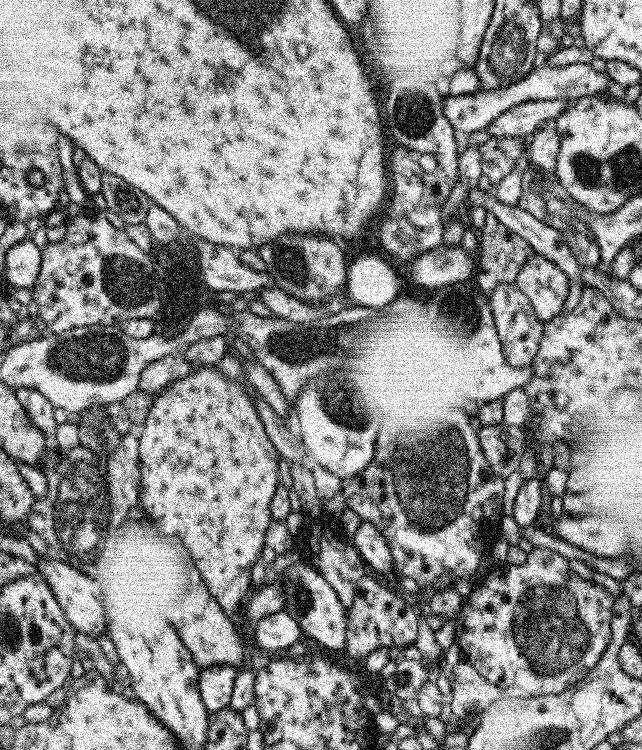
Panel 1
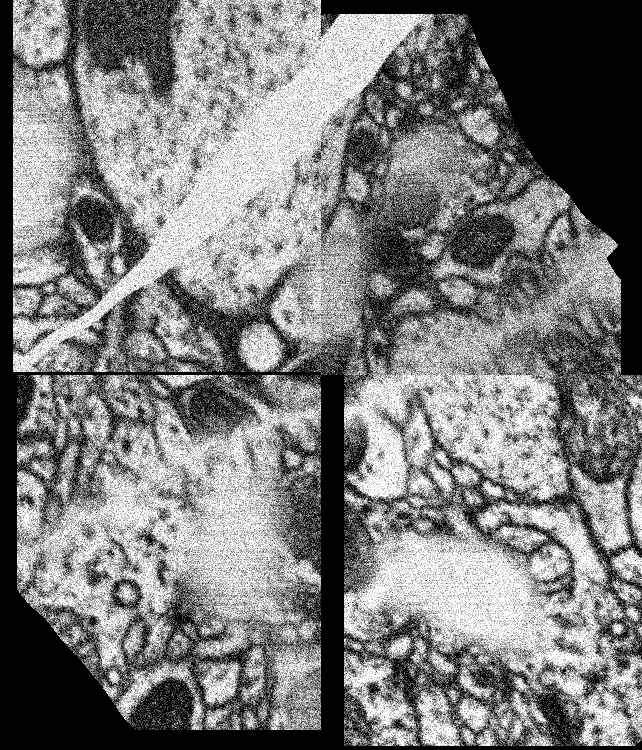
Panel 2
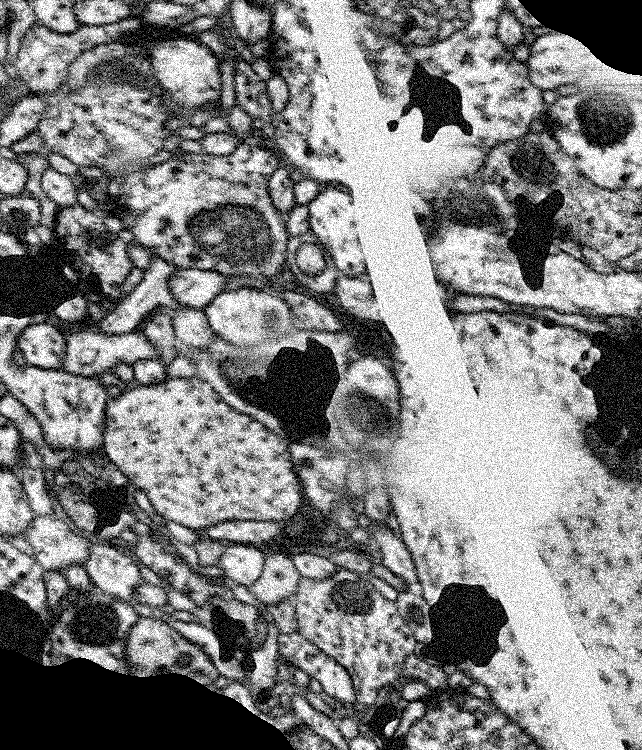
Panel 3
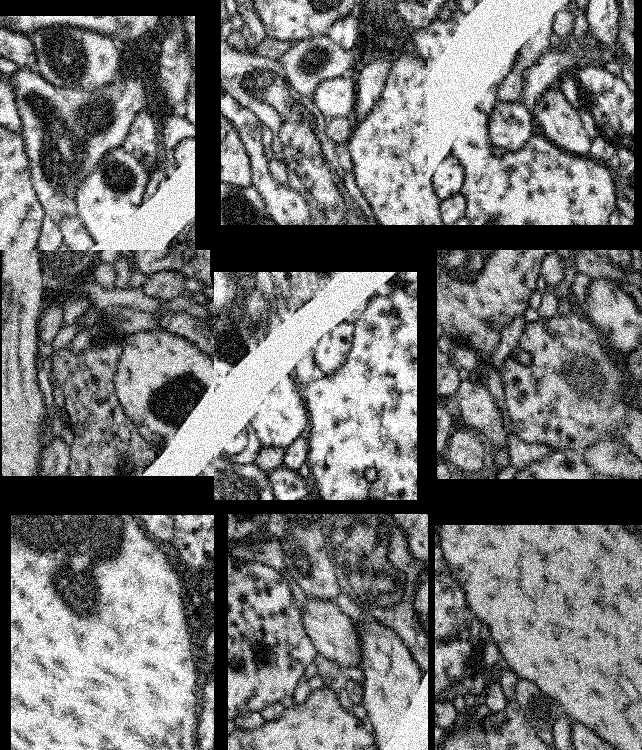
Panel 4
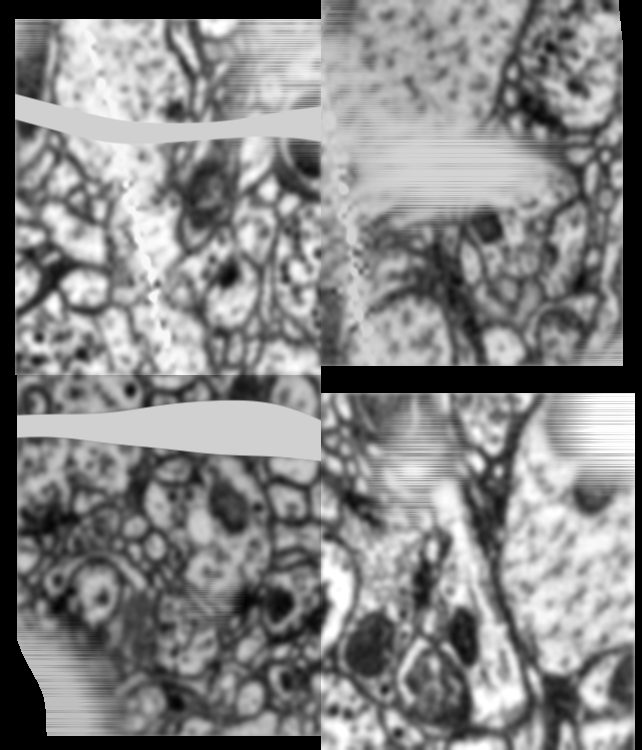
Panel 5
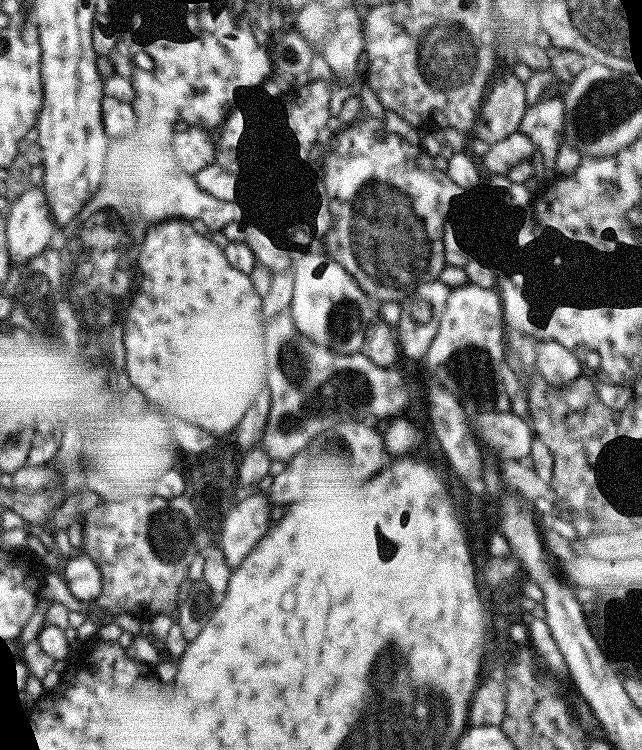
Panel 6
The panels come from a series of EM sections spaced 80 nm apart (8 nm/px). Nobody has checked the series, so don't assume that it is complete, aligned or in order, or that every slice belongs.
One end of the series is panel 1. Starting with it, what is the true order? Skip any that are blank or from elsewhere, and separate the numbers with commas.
1, 2, 6, 4, 3, 5

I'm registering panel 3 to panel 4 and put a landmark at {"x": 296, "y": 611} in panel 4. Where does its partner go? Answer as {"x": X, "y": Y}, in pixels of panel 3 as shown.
{"x": 13, "y": 557}

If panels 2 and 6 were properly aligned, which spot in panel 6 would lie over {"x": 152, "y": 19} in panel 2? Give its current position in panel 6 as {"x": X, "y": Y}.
{"x": 367, "y": 736}

